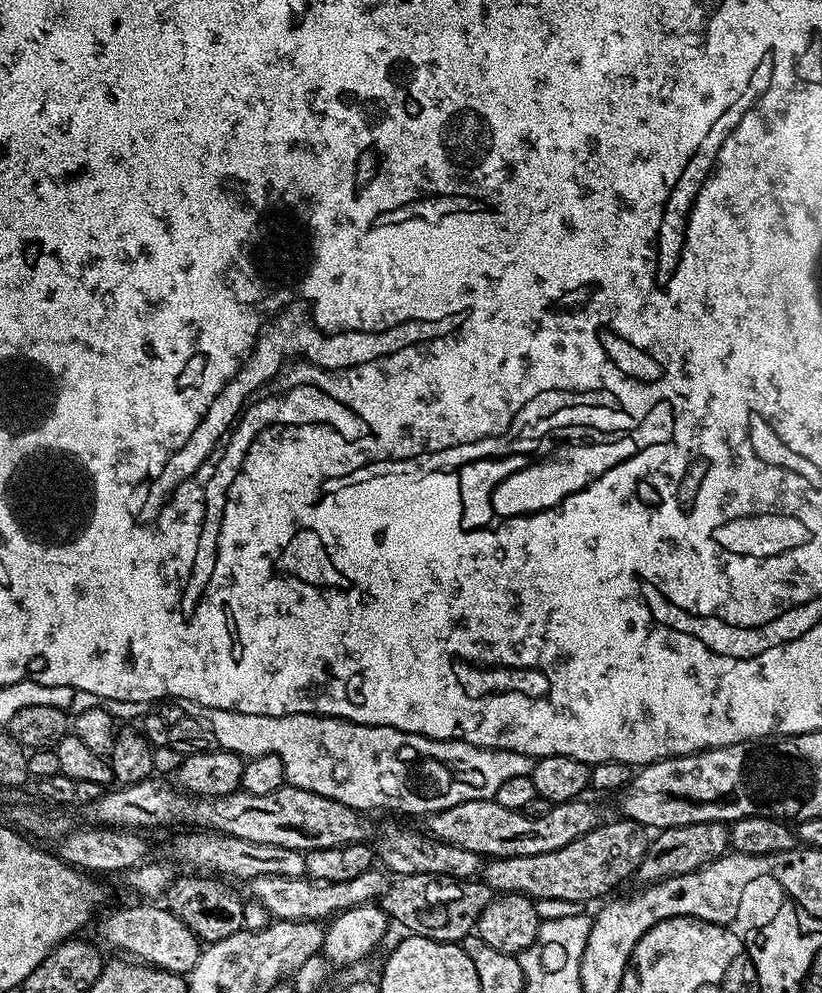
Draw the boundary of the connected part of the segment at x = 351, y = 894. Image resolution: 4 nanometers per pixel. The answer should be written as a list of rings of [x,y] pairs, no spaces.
[[[373,866],[370,870],[366,870],[366,874],[358,874],[358,878],[350,878],[350,882],[322,882],[309,880],[304,876],[286,878],[274,874],[262,874],[247,881],[246,888],[249,892],[247,895],[258,901],[269,917],[276,920],[319,920],[322,922],[354,906],[379,901],[384,891],[388,889],[389,883],[389,873]]]

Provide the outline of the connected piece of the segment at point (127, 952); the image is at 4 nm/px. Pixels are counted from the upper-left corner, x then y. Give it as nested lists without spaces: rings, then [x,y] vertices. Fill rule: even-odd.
[[[136,902],[133,908],[120,908],[109,916],[101,915],[95,925],[100,935],[99,943],[105,949],[117,948],[117,953],[131,958],[142,964],[151,964],[154,968],[161,968],[167,972],[187,974],[198,962],[202,951],[202,941],[192,933],[190,926],[182,922],[167,907],[156,902]]]

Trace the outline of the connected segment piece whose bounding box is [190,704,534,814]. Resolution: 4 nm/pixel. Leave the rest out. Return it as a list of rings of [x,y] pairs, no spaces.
[[[201,704],[191,705],[190,715],[214,730],[216,743],[224,751],[236,752],[241,758],[272,752],[282,758],[284,778],[291,787],[334,798],[357,810],[393,808],[396,812],[431,814],[458,806],[458,802],[491,800],[509,778],[531,776],[534,763],[533,757],[510,750],[476,748],[462,740],[431,740],[413,732],[386,726],[372,728],[368,724],[356,724],[353,720],[339,720],[336,716],[307,716],[304,712],[293,716],[238,714],[230,710],[203,708]]]

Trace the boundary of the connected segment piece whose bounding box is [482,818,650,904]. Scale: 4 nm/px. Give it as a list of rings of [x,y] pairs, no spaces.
[[[615,818],[607,824],[601,822],[594,830],[574,838],[570,846],[562,850],[550,850],[550,854],[529,856],[497,856],[489,859],[482,868],[483,883],[492,887],[493,893],[519,892],[533,902],[561,900],[564,904],[580,904],[583,900],[607,897],[624,879],[635,877],[636,867],[642,862],[650,843],[644,825],[633,820]]]

